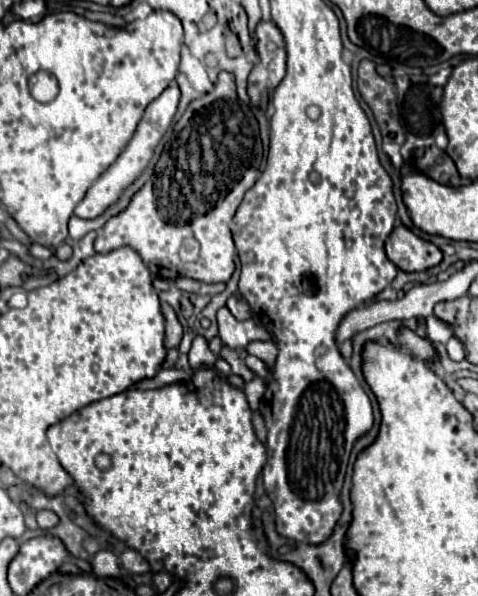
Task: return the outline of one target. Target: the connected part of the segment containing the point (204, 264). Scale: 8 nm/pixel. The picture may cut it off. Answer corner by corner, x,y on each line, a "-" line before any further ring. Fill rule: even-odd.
221,71
211,93
189,103
183,117
175,123
171,139
165,143
163,153
155,165
153,177
141,187
139,193
131,199
129,207
111,217
105,227
99,231
95,239
97,253
109,253
119,247
131,247
137,251
151,271
153,277
161,279
177,279
177,277
191,277
203,283
227,283
235,271
235,245
231,239
231,219
245,195
247,189
259,177
259,169
263,161
263,145
259,137
259,123
255,113
245,107
237,93
235,93
235,75
-
187,237
199,241
199,257
193,263
183,263
179,259
179,249

